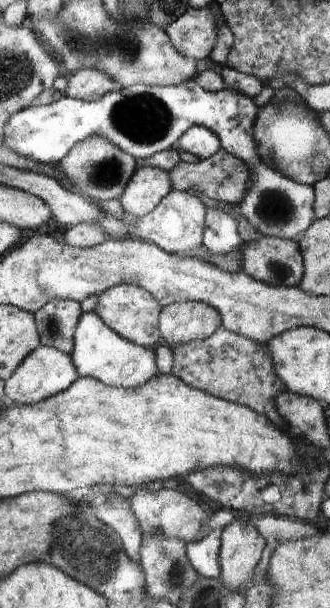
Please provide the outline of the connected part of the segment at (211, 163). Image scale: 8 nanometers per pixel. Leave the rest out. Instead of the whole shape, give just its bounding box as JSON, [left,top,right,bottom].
[167,148,251,205]

